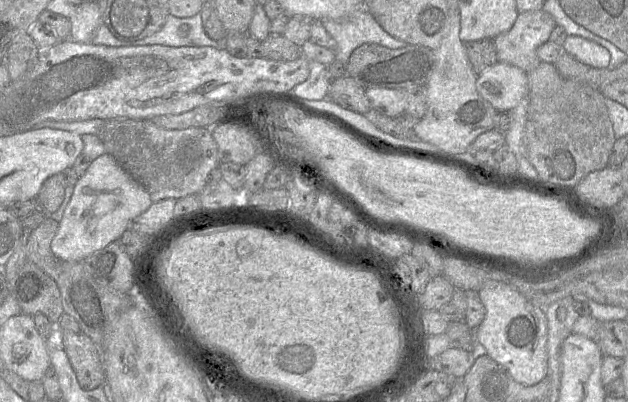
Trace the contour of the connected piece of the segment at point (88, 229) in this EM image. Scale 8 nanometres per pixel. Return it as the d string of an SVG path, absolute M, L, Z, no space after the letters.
M109 154L96 158L73 188L59 228L51 242L54 256L63 261L80 261L118 242L131 222L153 202L148 192Z

